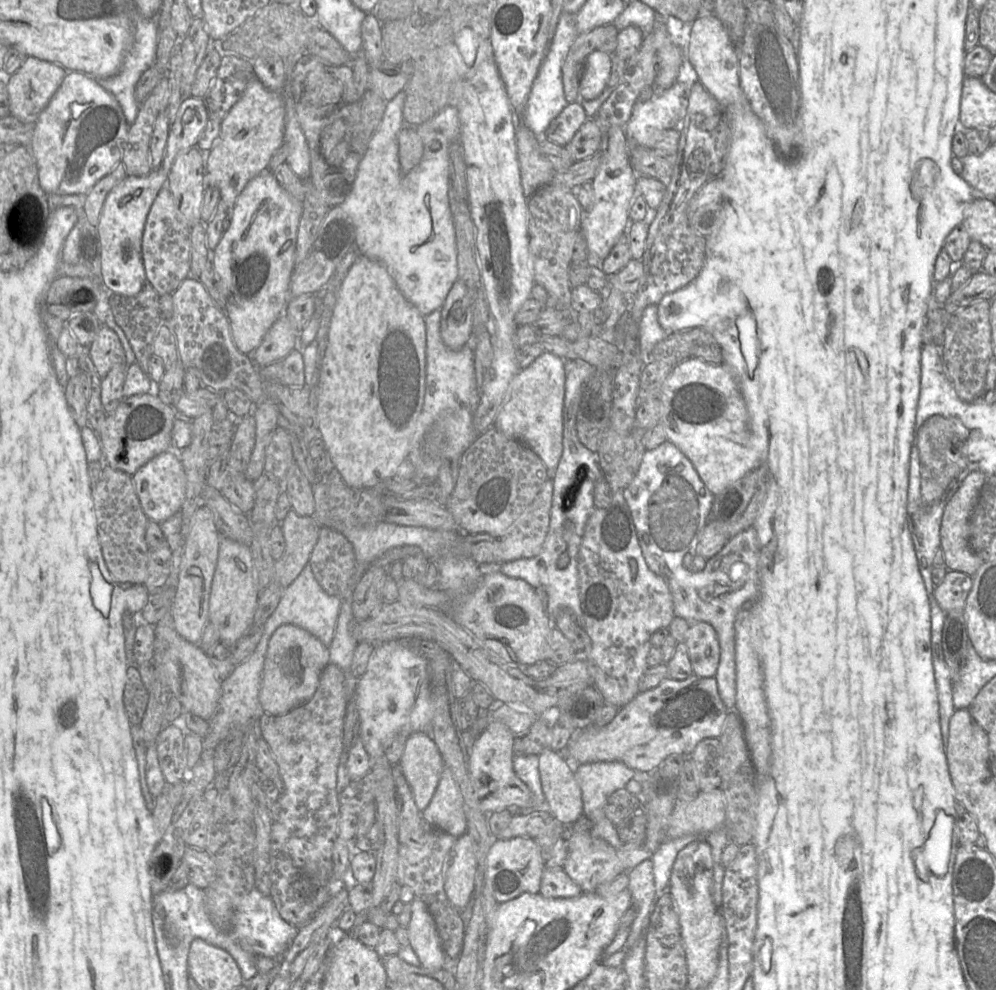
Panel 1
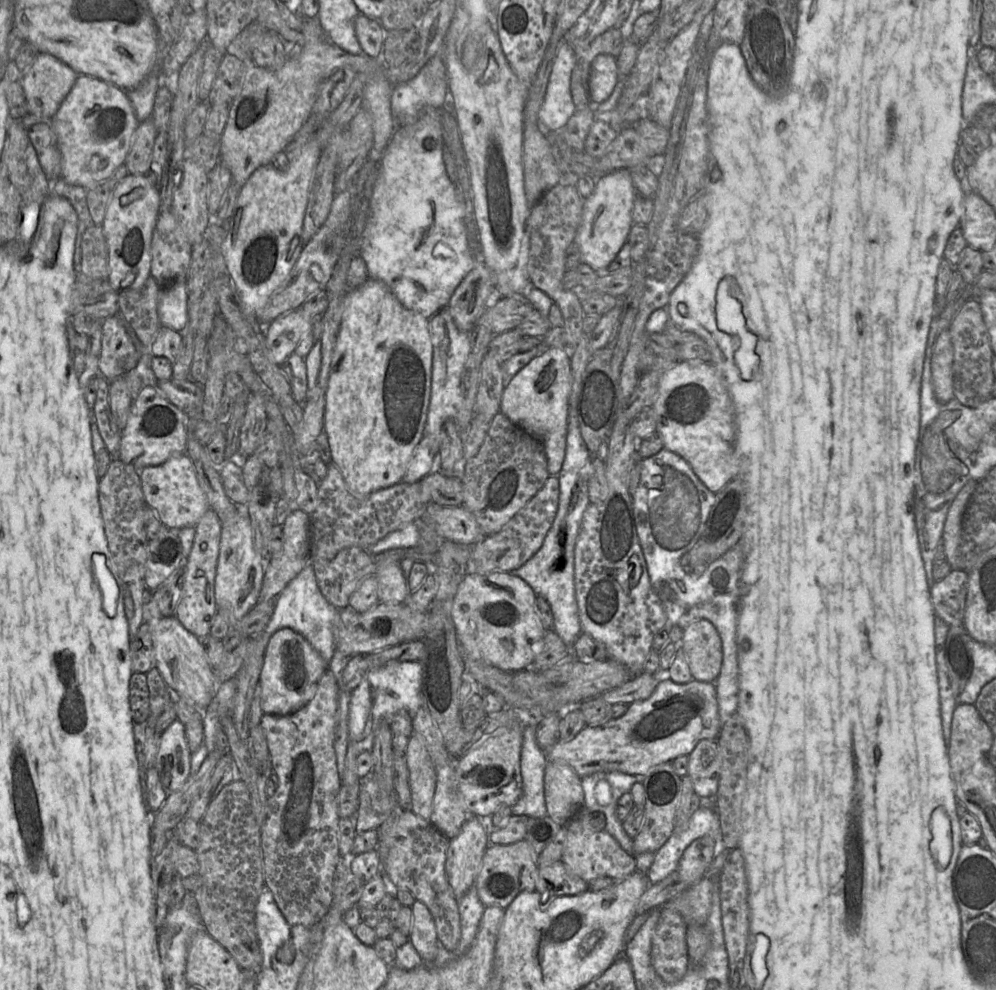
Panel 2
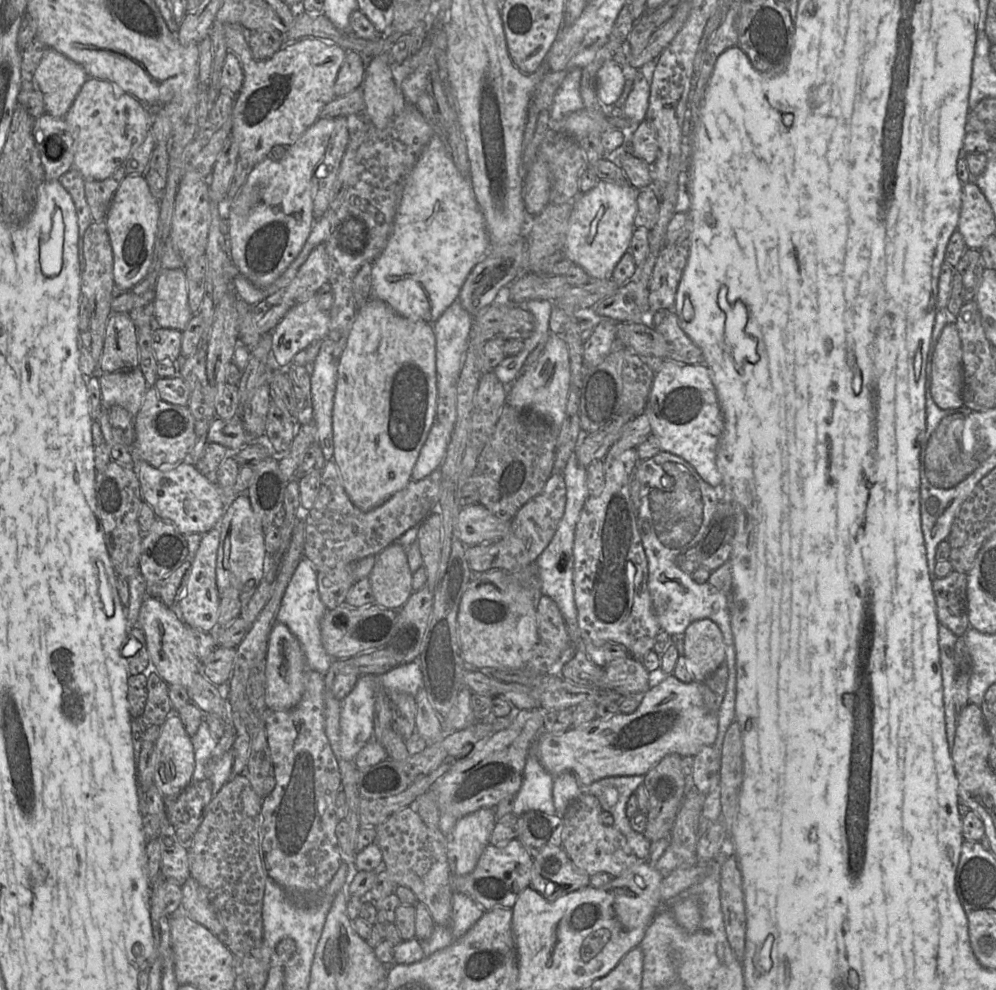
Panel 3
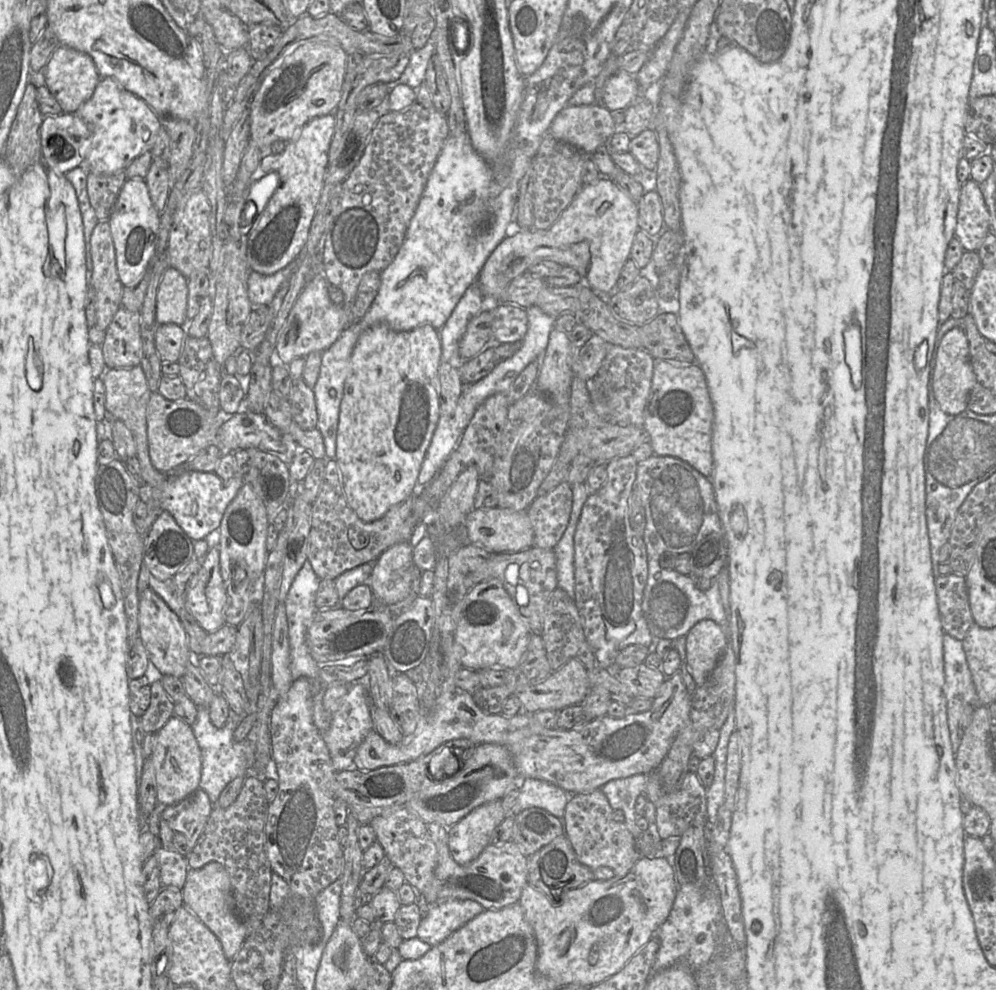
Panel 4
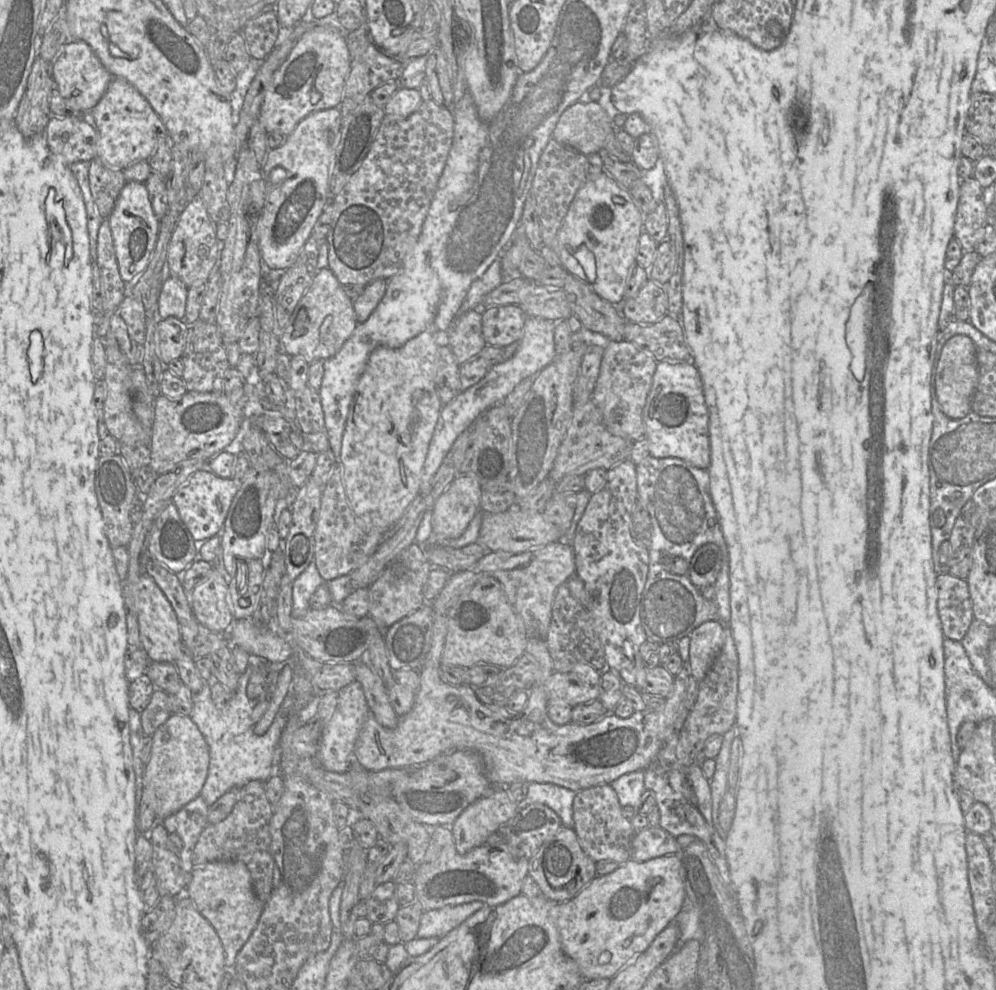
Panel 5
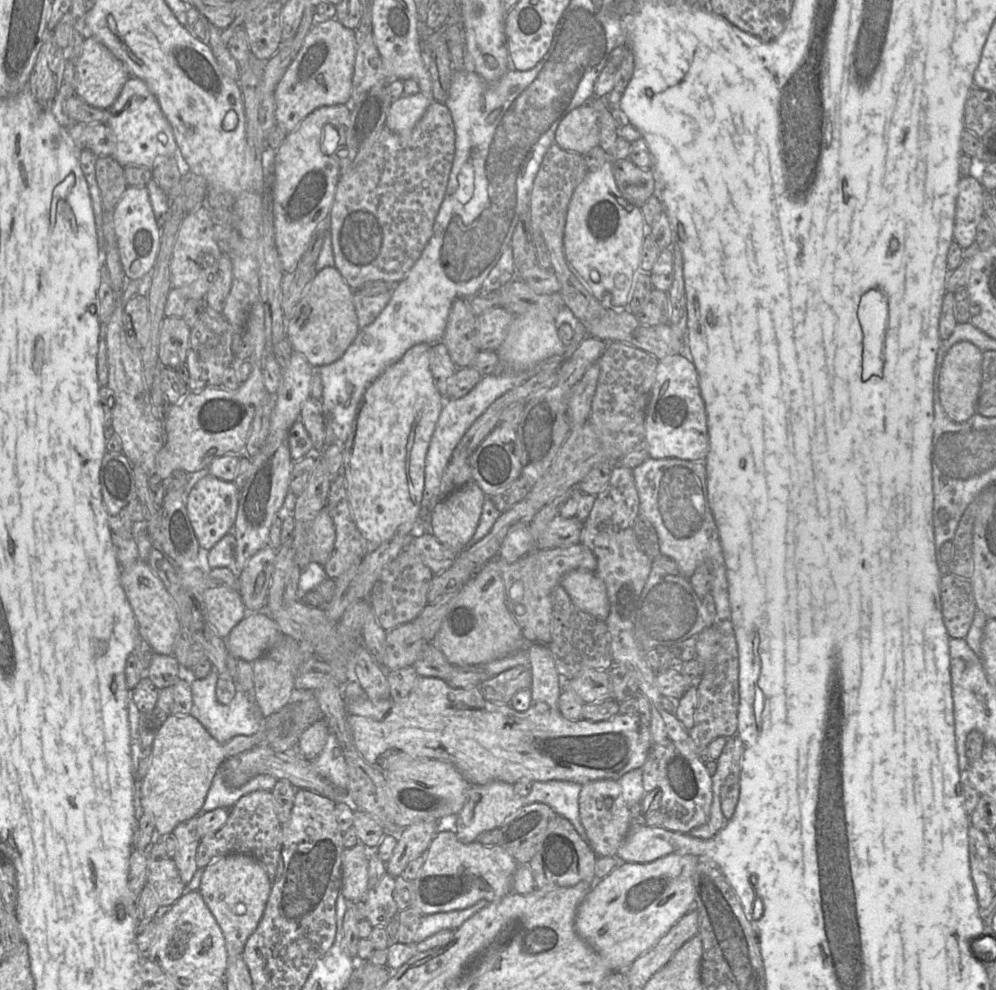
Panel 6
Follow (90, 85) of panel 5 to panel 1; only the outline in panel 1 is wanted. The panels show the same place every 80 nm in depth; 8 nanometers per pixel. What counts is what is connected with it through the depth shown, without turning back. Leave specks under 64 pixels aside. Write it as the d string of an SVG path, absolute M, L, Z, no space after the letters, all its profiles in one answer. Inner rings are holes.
M27 56L23 65L11 75L7 85L10 116L23 123L34 124L60 87L66 74L67 70L56 63Z

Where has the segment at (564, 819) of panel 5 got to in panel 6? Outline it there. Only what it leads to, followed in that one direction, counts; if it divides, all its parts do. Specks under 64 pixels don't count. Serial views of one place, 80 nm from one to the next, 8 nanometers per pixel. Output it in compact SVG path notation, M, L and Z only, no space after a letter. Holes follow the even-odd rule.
M562 780L533 782L530 793L523 798L523 804L544 803L559 816L566 818L584 842L589 842L579 815L579 794L582 785Z

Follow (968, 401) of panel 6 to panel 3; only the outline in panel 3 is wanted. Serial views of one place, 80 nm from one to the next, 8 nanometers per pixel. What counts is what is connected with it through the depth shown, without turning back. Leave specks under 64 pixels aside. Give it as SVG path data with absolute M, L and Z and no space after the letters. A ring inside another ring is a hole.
M955 323L947 324L933 355L932 398L941 409L964 405L962 343Z

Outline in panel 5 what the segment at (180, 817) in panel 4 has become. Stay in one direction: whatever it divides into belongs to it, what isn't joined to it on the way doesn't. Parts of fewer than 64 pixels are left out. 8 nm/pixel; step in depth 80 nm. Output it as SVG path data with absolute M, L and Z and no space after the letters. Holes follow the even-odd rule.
M199 795L179 811L161 821L169 834L175 833L181 838L183 846L178 856L182 868L187 873L194 868L192 854L202 831L208 824L208 811L209 806Z

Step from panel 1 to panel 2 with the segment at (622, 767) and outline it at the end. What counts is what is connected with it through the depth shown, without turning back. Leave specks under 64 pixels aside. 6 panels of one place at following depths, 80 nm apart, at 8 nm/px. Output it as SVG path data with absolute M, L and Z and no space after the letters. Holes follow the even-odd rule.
M596 772L581 778L581 785L584 791L584 806L591 813L602 812L605 815L606 825L604 830L612 835L628 853L632 853L633 851L633 839L625 832L622 821L617 817L617 802L624 793L630 792L634 783L639 782L642 784L644 777L621 772Z

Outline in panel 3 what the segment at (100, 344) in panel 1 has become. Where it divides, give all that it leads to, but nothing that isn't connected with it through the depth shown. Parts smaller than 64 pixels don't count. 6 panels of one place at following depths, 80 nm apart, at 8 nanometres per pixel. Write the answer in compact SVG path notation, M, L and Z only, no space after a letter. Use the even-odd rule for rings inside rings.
M112 313L107 322L97 370L101 373L112 373L136 367L139 367L137 327L129 313Z

